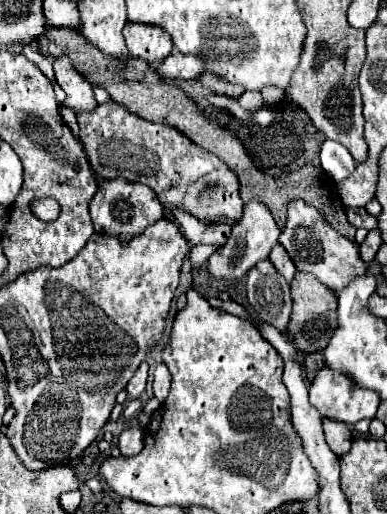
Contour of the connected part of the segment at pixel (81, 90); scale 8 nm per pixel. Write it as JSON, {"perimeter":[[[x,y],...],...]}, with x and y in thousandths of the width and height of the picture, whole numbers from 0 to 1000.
{"perimeter":[[[173,113],[137,117],[137,136],[147,163],[173,179],[173,195],[163,198],[168,206],[189,210],[194,218],[240,214],[251,206],[240,167],[225,156],[214,156],[214,148],[183,128],[183,121],[173,121]]]}

